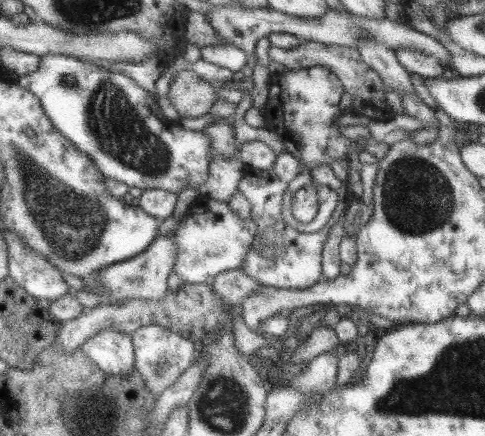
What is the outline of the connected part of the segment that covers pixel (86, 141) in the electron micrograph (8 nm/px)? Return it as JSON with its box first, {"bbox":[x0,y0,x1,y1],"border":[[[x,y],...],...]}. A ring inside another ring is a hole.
{"bbox":[17,55,209,195],"border":[[[44,55],[38,70],[21,76],[17,83],[40,99],[52,124],[92,159],[105,179],[112,178],[129,187],[159,188],[178,195],[188,187],[197,189],[209,175],[209,138],[202,131],[186,130],[178,121],[168,119],[150,92],[114,68],[106,69],[70,55]],[[64,75],[74,76],[76,83],[66,85],[62,82]]]}

